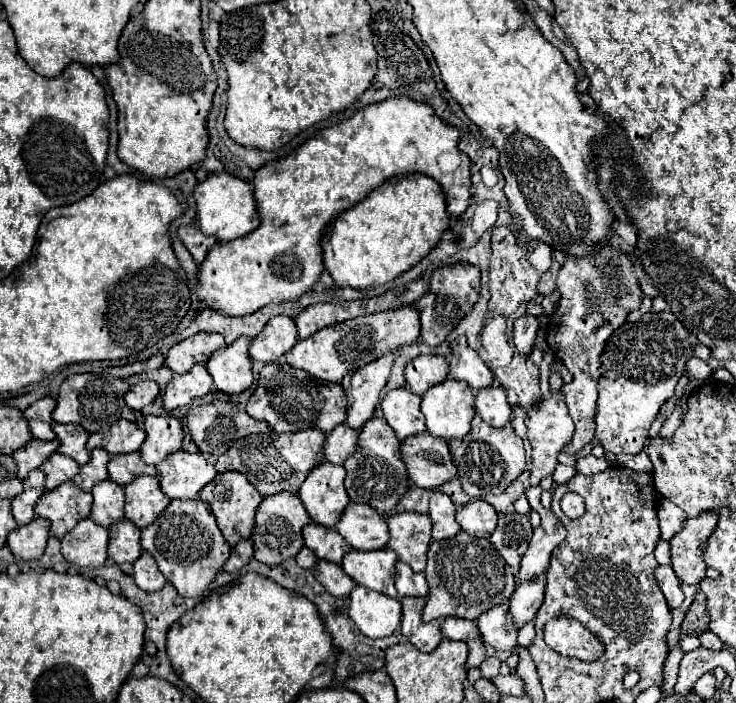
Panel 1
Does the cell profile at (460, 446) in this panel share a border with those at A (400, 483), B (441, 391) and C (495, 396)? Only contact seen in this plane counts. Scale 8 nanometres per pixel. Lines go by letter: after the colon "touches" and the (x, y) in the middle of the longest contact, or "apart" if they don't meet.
A: apart
B: touches (466, 433)
C: touches (490, 424)

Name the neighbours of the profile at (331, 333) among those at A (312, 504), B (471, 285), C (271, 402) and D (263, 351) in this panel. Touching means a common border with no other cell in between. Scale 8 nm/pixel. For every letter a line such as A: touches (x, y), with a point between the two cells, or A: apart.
A: apart
B: touches (419, 321)
C: touches (309, 374)
D: touches (290, 349)

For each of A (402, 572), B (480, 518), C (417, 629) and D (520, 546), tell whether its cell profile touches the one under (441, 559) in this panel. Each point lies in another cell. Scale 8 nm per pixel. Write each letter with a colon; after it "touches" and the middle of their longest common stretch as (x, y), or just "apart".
A: touches (427, 584)
B: touches (474, 536)
C: touches (421, 615)
D: touches (501, 556)

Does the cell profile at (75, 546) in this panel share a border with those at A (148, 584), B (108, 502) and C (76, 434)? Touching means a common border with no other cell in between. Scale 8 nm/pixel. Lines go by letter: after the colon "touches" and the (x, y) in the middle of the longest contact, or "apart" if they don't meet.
A: apart
B: touches (97, 523)
C: apart

